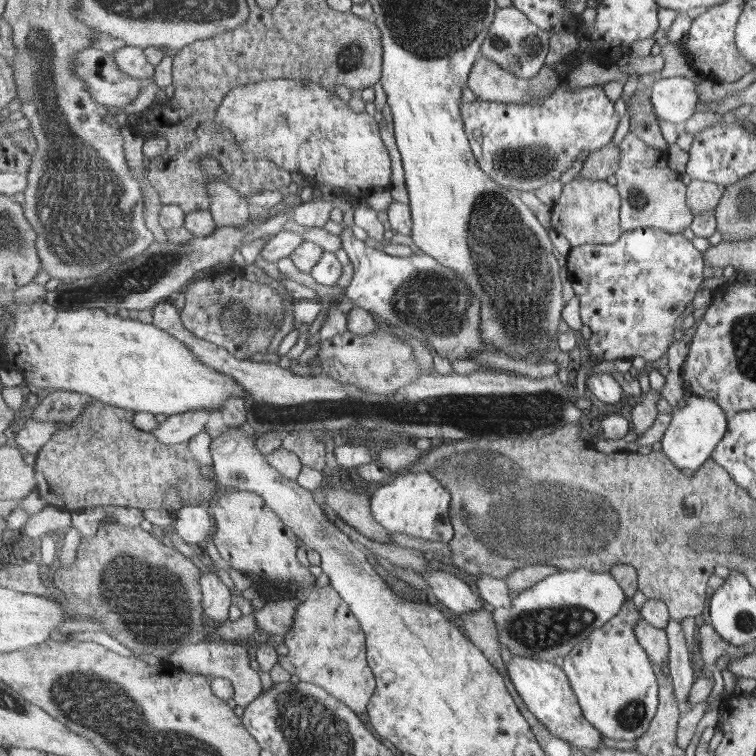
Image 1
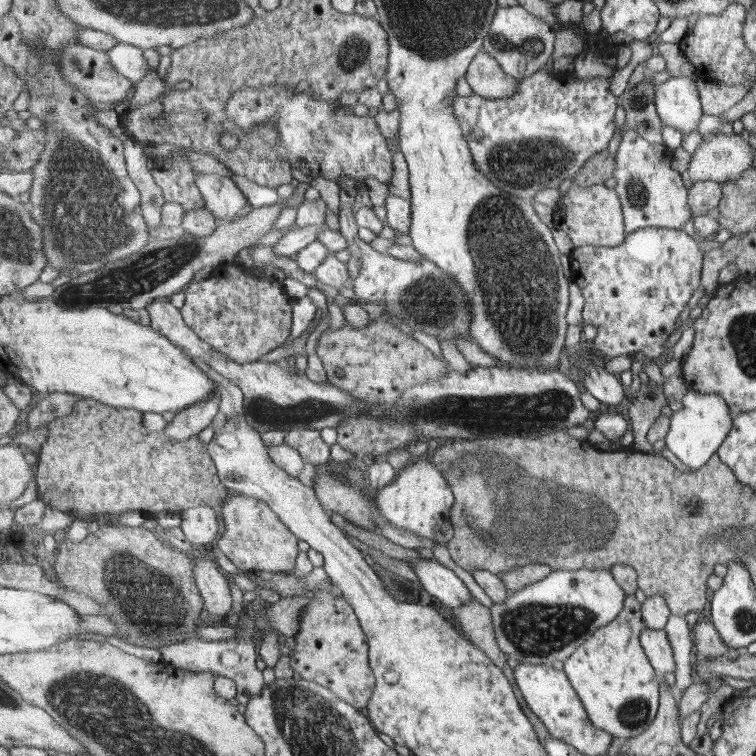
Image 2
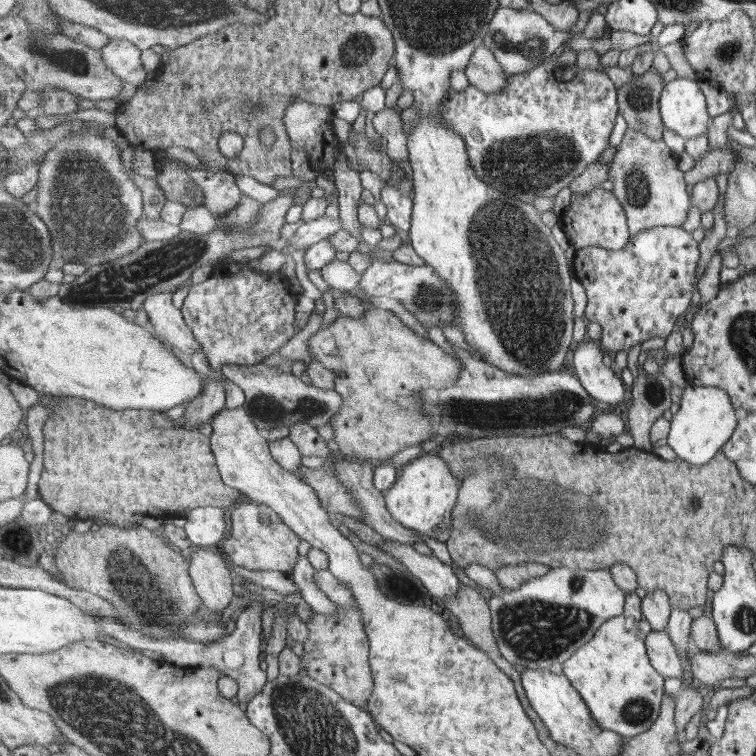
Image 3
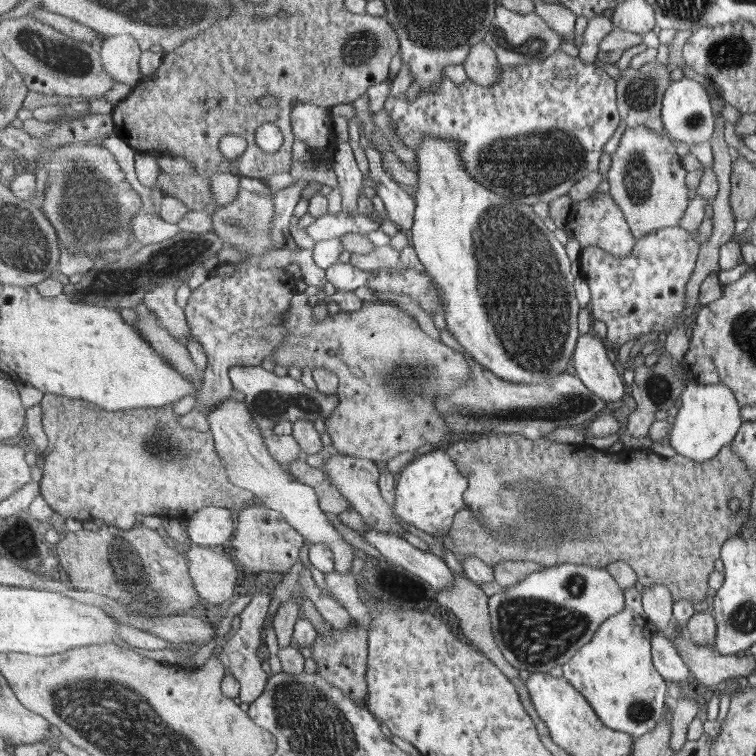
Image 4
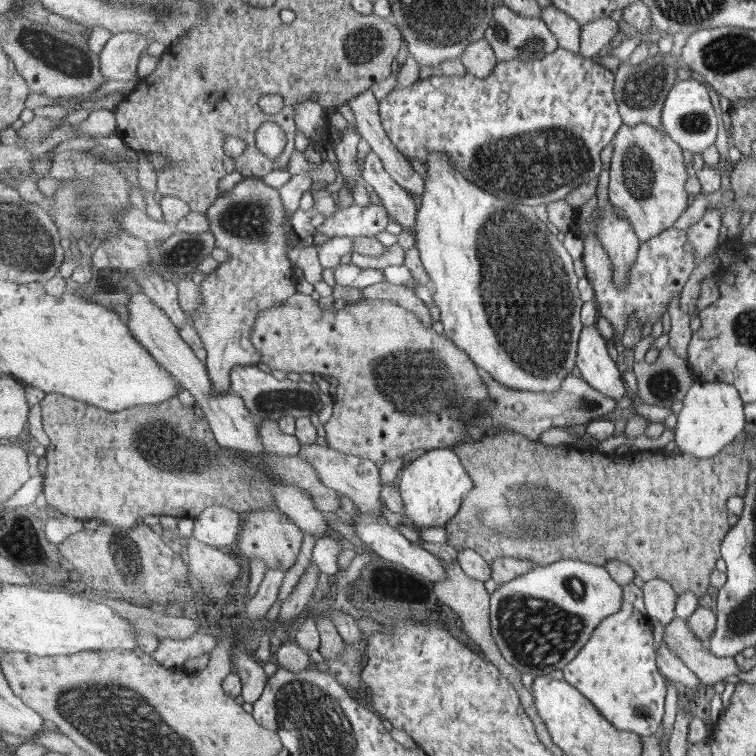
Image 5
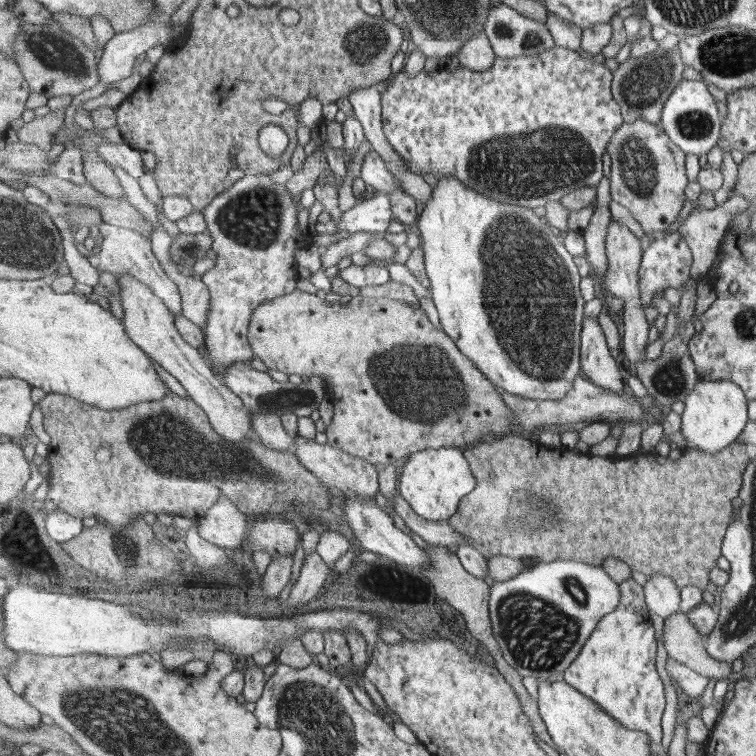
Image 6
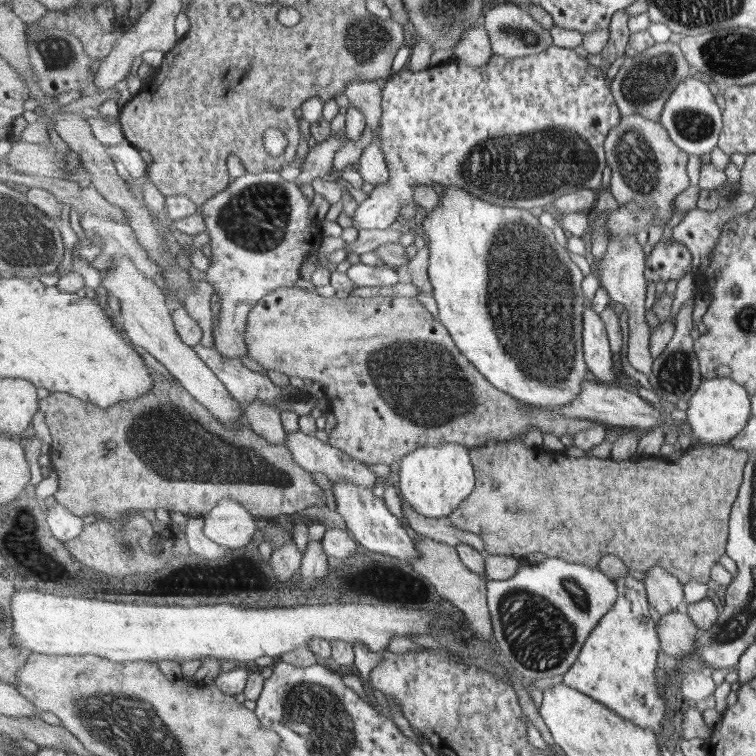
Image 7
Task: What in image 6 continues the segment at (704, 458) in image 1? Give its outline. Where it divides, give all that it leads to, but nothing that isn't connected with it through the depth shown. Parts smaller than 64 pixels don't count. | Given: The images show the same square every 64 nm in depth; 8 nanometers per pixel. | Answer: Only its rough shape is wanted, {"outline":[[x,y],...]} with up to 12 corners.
{"outline":[[701,380],[684,403],[684,449],[717,453],[749,422],[732,380]]}

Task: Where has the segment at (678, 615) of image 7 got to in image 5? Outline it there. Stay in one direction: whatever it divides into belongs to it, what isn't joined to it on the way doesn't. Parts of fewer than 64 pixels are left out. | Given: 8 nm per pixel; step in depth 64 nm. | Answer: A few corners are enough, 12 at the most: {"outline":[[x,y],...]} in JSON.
{"outline":[[675,617],[663,639],[706,684],[740,684],[733,657],[717,657]]}

